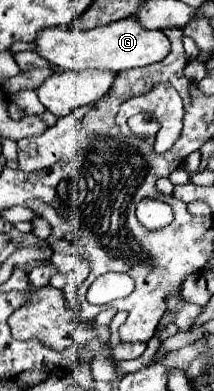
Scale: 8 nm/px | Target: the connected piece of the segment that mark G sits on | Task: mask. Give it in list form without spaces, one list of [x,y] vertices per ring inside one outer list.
[[[137,18],[117,20],[85,32],[77,28],[69,28],[69,30],[45,28],[37,34],[35,44],[37,44],[37,52],[61,70],[101,68],[101,70],[121,72],[121,70],[161,62],[171,50],[171,42],[161,30],[145,30],[141,22],[137,22]]]

